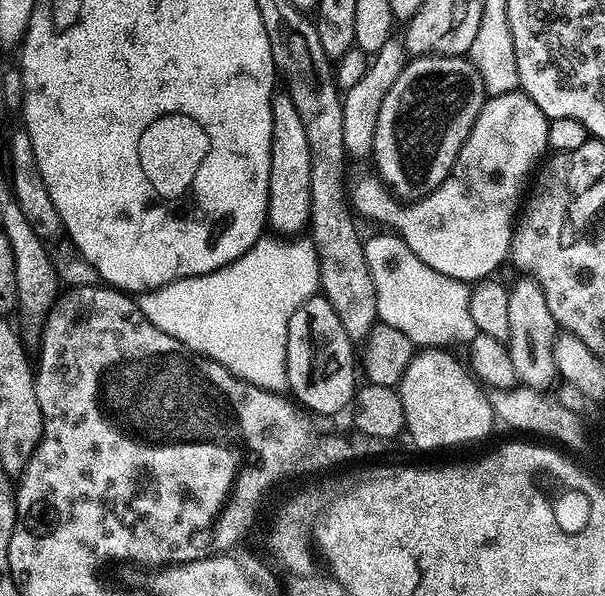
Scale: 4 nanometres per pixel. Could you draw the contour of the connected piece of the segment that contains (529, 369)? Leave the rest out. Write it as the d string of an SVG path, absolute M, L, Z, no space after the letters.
M520 278L516 285L508 288L510 298L510 334L507 338L510 362L514 362L514 374L523 387L537 390L548 390L552 383L558 380L558 373L554 362L554 342L558 335L558 325L554 314L550 314L550 306L546 306L546 294L542 294L542 286L531 278Z

